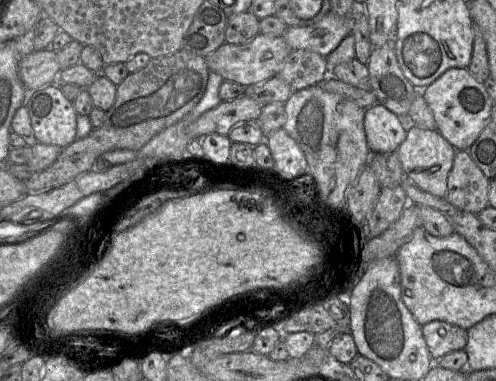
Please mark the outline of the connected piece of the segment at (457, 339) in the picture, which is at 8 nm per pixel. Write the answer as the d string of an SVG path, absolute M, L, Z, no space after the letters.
M440 320L423 325L422 334L435 361L450 352L464 350L468 340L467 330Z

